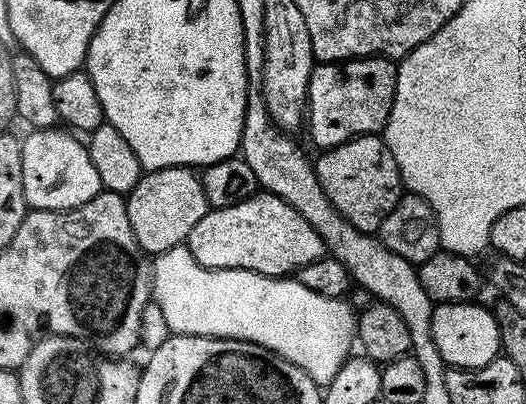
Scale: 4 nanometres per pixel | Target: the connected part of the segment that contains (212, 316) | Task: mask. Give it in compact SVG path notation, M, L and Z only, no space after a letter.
M185 246L170 248L164 252L158 253L156 264L151 268L151 286L153 289L153 304L159 307L159 312L163 315L165 323L171 327L172 333L181 336L210 336L220 340L234 340L242 342L248 340L248 345L258 346L260 349L266 350L268 353L274 354L276 357L282 358L290 363L296 364L302 368L304 372L310 376L314 384L325 386L337 374L337 370L341 370L341 366L352 355L353 345L357 340L357 316L352 312L350 303L346 299L327 300L321 294L317 294L313 290L309 290L305 286L301 286L297 278L276 278L274 276L262 276L256 272L249 270L237 270L236 268L203 268L196 264L191 252Z

